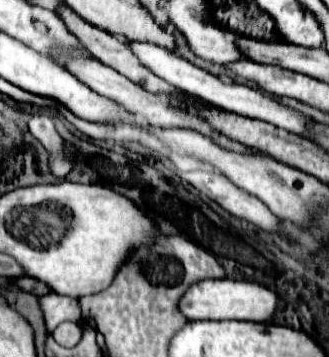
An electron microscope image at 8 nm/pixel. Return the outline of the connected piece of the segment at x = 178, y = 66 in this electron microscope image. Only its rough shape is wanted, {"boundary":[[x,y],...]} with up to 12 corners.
{"boundary":[[125,41],[161,79],[231,113],[305,137],[301,111],[151,43]]}

